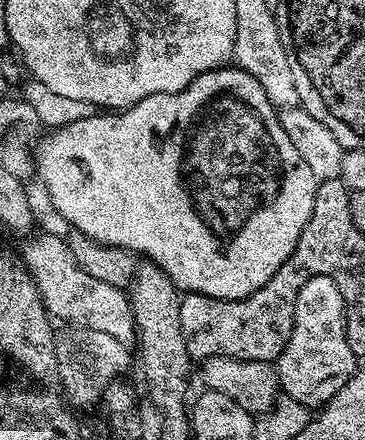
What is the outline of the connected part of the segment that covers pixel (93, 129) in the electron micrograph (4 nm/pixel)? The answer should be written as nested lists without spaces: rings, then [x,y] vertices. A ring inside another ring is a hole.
[[[236,65],[217,67],[214,71],[203,73],[195,77],[195,81],[191,81],[191,85],[187,85],[182,91],[143,97],[143,101],[116,113],[98,113],[83,117],[83,121],[71,121],[71,125],[52,128],[40,136],[35,147],[35,175],[37,179],[41,178],[54,209],[73,226],[74,232],[81,232],[96,242],[106,243],[107,246],[124,247],[144,257],[163,269],[163,273],[171,277],[177,290],[182,293],[206,295],[216,299],[242,299],[255,293],[263,285],[267,285],[271,277],[275,277],[283,261],[287,261],[287,257],[291,257],[296,249],[299,237],[313,215],[315,189],[319,182],[311,173],[307,161],[299,157],[299,149],[295,149],[291,137],[283,133],[278,108],[274,107],[267,93],[263,93],[263,85],[259,85],[259,81],[251,77],[251,73]]]

